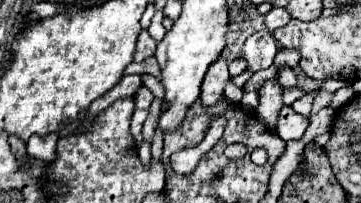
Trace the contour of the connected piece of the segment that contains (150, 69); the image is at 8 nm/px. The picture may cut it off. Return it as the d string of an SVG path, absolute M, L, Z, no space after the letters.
M152 56L152 58L146 58L144 62L132 62L127 66L127 68L124 71L130 71L130 67L137 67L135 68L135 71L138 71L138 66L144 66L144 68L146 68L146 70L144 70L144 74L160 76L160 66L158 66L158 62L156 62L156 58L154 58L154 56Z

